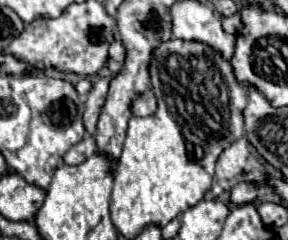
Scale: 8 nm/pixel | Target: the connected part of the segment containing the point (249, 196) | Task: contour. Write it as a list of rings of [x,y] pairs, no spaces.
[[[240,182],[239,185],[231,190],[230,200],[235,205],[243,205],[243,203],[253,203],[257,199],[257,183]]]

